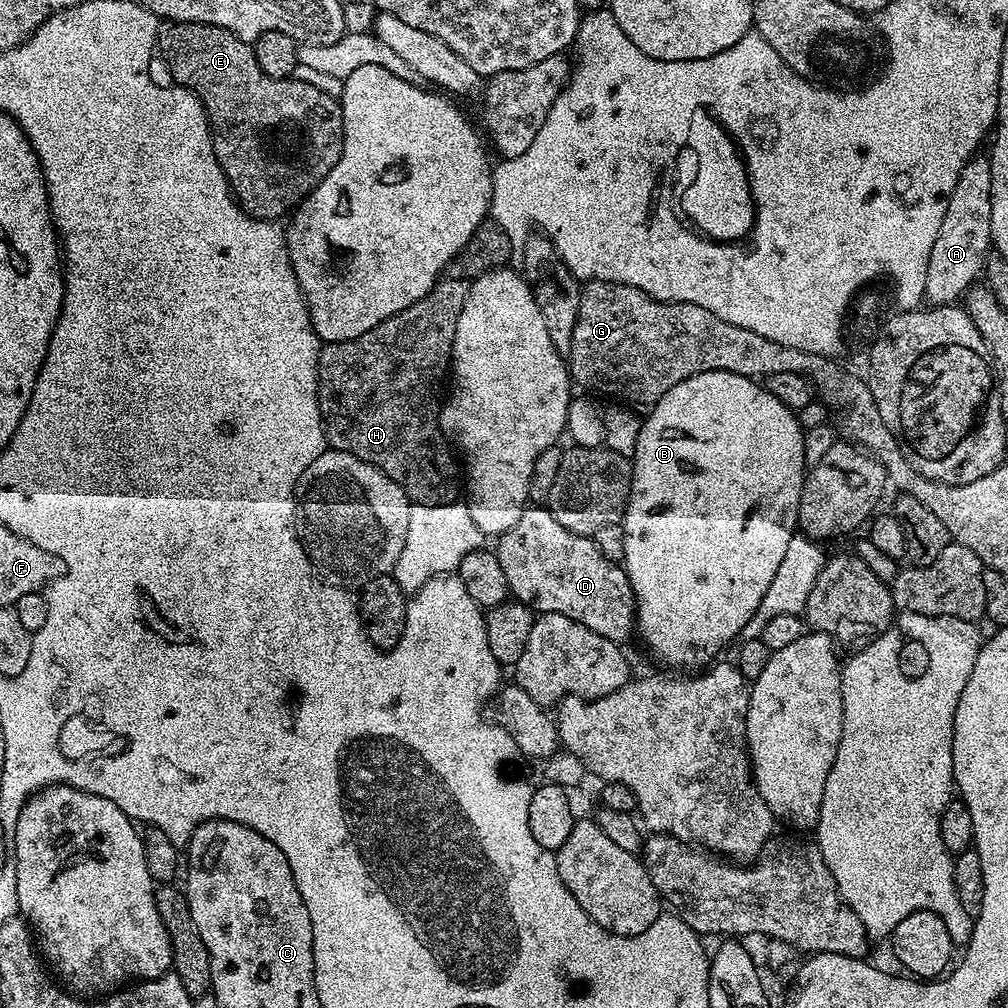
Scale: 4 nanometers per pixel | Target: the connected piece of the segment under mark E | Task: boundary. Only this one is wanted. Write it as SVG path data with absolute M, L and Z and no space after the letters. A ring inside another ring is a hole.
M172 22L167 26L161 27L158 32L158 56L164 59L164 64L168 67L168 72L173 76L175 83L181 88L186 88L190 92L195 92L196 97L204 104L204 109L208 111L208 124L212 128L212 145L214 146L214 154L216 160L222 166L222 170L226 174L228 184L232 187L232 194L240 208L248 213L256 220L279 221L280 215L284 211L295 209L300 201L318 186L318 182L322 182L322 178L326 178L326 174L330 174L330 170L338 162L338 158L342 154L342 146L344 145L344 119L342 118L342 110L340 109L340 101L337 97L326 94L322 90L318 90L318 86L310 86L310 82L299 78L270 78L270 74L266 74L262 70L262 66L258 66L258 58L254 54L252 44L247 40L238 38L230 30L219 28L213 24L195 24L194 22Z

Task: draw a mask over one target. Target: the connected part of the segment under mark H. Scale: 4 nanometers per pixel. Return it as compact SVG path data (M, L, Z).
M441 278L436 281L433 288L428 291L418 302L414 302L414 306L410 306L405 312L394 314L390 318L386 318L386 322L382 322L378 326L374 326L374 330L366 330L366 334L362 334L353 340L346 342L334 342L333 344L324 344L320 349L320 357L318 358L318 370L316 371L316 396L320 399L320 413L324 419L324 438L329 449L337 452L345 452L354 458L358 458L362 462L372 464L376 468L382 469L387 476L394 482L398 482L403 486L405 494L412 504L425 504L426 506L442 506L443 504L453 503L457 499L456 496L461 495L462 488L458 486L458 464L452 461L453 451L450 449L448 440L444 438L440 431L440 409L441 401L436 401L436 387L440 384L440 379L445 379L446 373L450 368L452 359L452 343L454 342L454 330L458 326L458 314L462 314L462 306L468 297L468 284L463 280L450 280Z

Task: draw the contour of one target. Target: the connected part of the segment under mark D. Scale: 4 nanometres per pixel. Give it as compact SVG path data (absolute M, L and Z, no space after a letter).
M528 506L522 518L502 533L495 544L494 551L502 566L502 574L506 574L509 593L517 601L527 604L534 613L566 614L566 618L582 622L586 630L594 630L594 634L617 642L625 642L634 636L636 596L632 592L628 573L617 561L601 554L591 536L572 533L554 518L547 507Z

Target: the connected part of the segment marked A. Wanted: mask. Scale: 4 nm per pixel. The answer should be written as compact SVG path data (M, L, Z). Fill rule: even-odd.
M977 154L966 162L962 174L948 199L946 214L942 218L942 230L934 238L934 250L930 250L930 266L926 266L927 303L932 306L952 306L968 289L981 279L985 271L990 249L990 206L992 205L992 161L987 155Z

